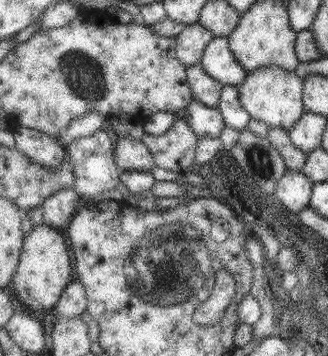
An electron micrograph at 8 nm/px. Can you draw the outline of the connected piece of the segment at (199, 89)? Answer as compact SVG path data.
M203 64L192 65L188 68L188 79L193 89L194 100L209 107L218 107L223 94L224 85L213 79Z

